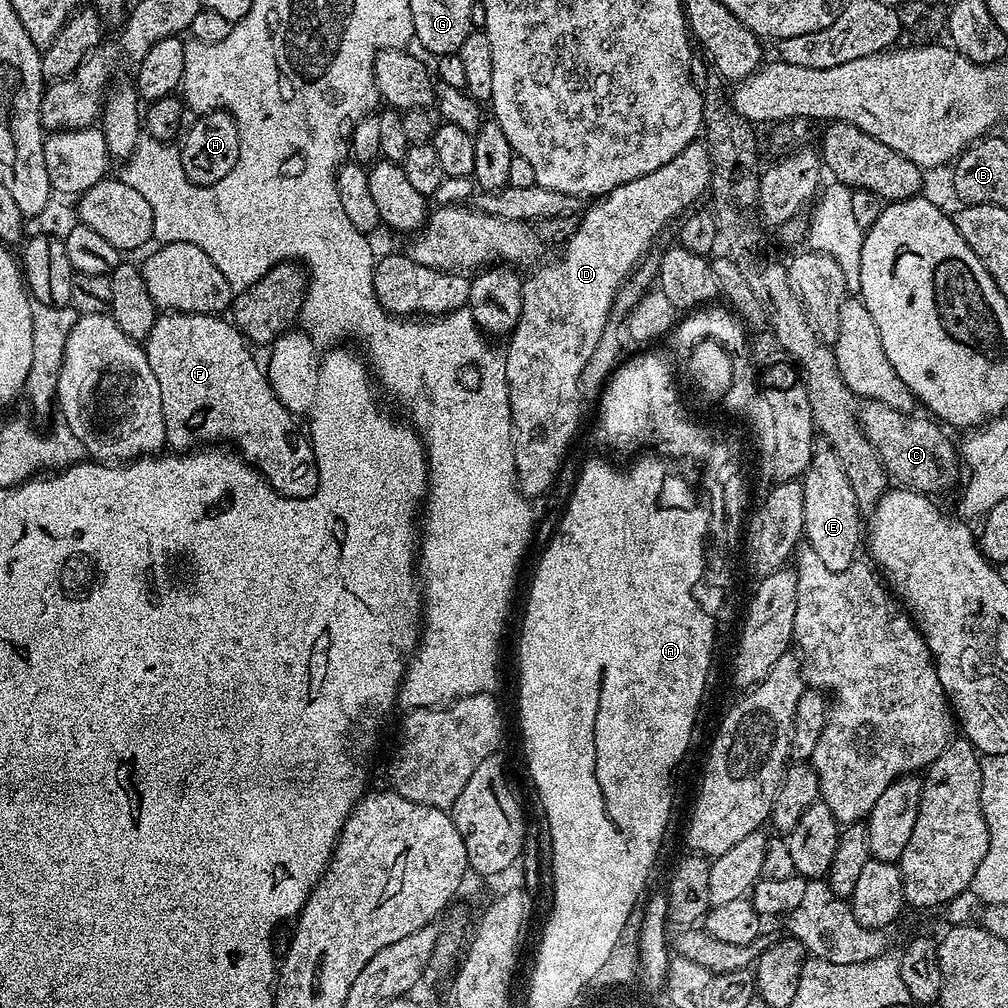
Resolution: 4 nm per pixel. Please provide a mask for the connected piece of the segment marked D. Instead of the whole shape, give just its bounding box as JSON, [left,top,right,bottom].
[504,142,712,498]

